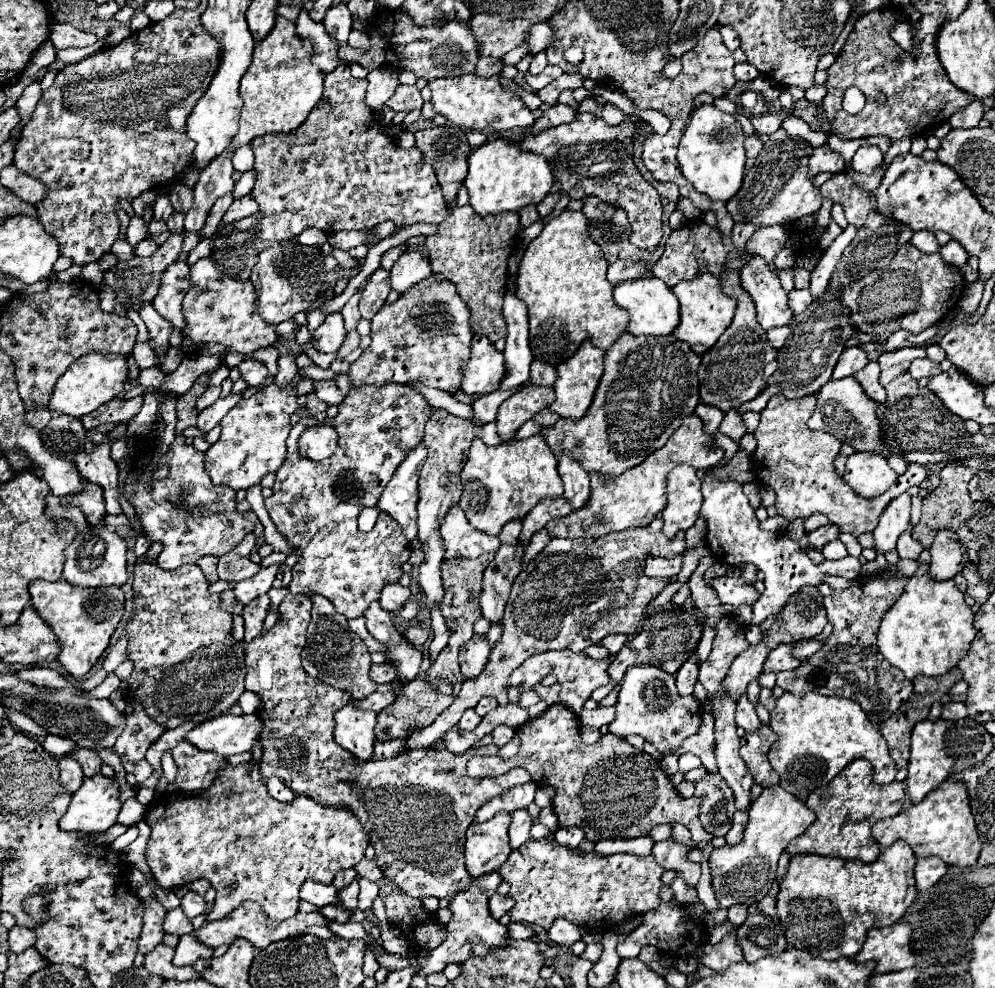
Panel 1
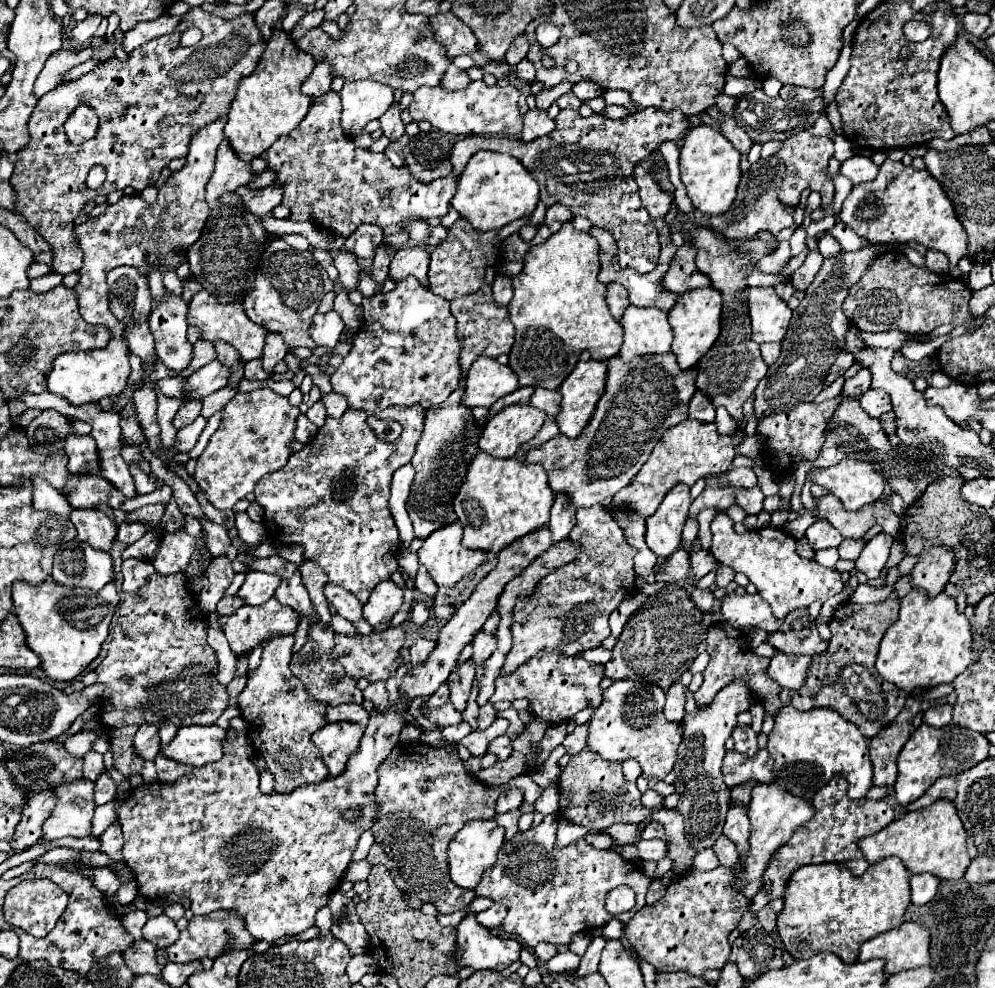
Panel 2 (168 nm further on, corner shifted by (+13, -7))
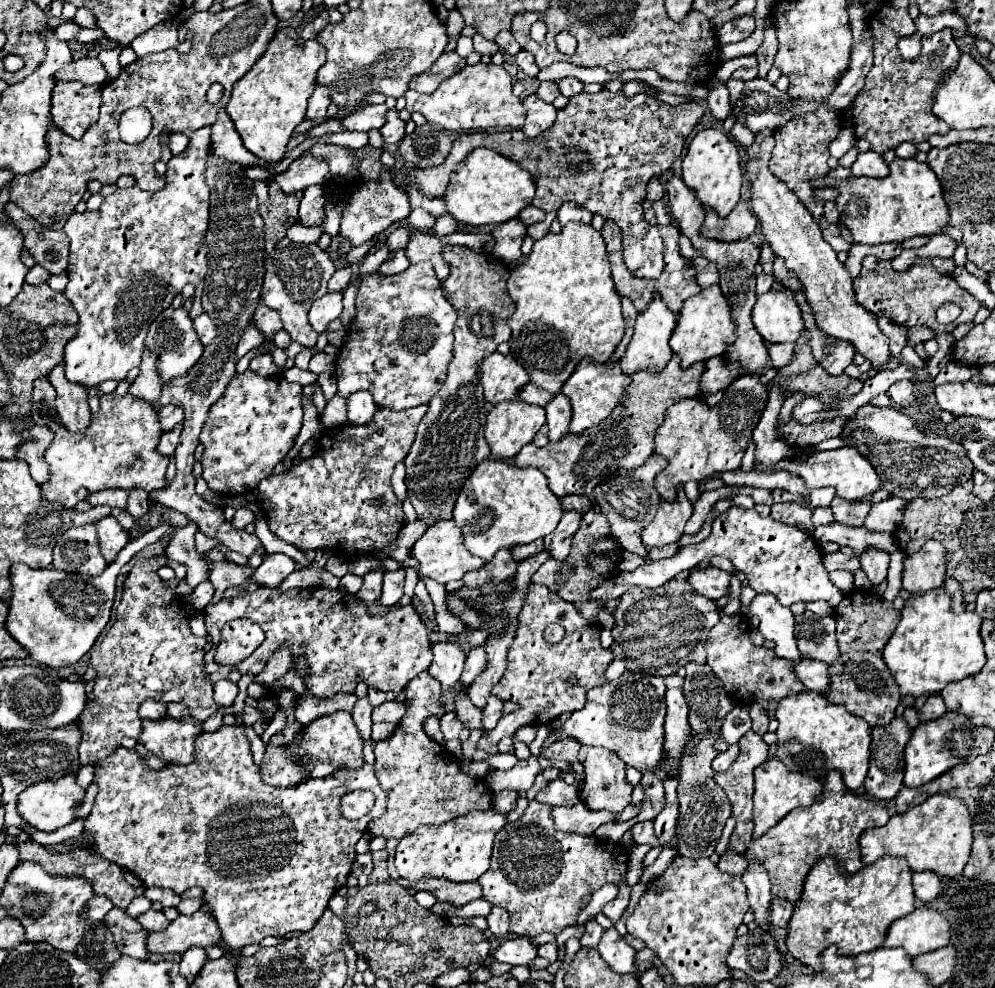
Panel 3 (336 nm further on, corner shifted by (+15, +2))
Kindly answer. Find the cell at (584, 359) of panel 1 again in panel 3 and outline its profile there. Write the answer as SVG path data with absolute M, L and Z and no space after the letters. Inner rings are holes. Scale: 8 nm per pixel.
M588 356L582 358L582 362L576 366L574 374L566 380L566 384L562 388L562 392L572 402L570 432L572 434L582 434L586 428L596 426L598 422L608 418L608 414L612 412L612 408L616 406L616 402L624 394L624 388L628 386L628 382L630 382L630 376L620 370L618 362L614 362L614 366L608 366L608 364L592 362L592 358L588 358Z

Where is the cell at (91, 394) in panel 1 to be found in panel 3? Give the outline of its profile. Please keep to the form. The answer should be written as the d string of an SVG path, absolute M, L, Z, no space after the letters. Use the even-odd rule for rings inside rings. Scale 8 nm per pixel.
M210 126L192 134L188 148L172 156L166 170L166 186L152 196L144 190L126 188L116 190L104 198L96 212L72 212L64 224L64 232L70 240L68 256L68 286L64 296L72 302L80 316L78 336L72 338L64 348L64 376L68 382L76 382L84 388L100 386L104 380L124 380L126 374L140 364L144 338L152 318L172 304L172 298L182 292L186 284L198 284L206 270L206 246L204 234L208 228L208 206L210 190L204 182L206 162L210 152Z

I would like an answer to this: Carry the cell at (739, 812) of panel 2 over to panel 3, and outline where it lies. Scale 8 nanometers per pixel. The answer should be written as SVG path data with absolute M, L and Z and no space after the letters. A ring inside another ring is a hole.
M750 860L748 868L742 874L742 880L748 888L748 900L754 912L754 920L760 928L768 930L768 902L772 900L768 872L764 872L764 866L760 862Z

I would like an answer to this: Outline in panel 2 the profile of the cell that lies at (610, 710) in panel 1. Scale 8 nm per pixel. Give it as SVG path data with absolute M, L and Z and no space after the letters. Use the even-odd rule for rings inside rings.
M588 723L578 725L574 729L574 733L570 733L562 743L566 747L566 753L568 755L578 755L582 749L586 749L586 735L588 735Z

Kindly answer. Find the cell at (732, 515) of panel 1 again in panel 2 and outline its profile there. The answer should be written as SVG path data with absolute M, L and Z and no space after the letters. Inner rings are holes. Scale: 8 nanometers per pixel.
M720 511L712 521L712 533L714 539L710 553L714 555L714 559L722 565L732 567L734 571L748 575L750 583L756 585L760 597L768 601L778 619L784 619L790 611L808 607L814 601L826 601L828 597L842 593L840 573L822 567L814 559L802 559L796 553L796 539L790 537L784 529L764 527L736 533L732 529L732 519L724 511Z

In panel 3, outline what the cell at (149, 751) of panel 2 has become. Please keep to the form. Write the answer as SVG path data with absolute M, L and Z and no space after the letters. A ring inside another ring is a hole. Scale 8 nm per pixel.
M146 700L142 706L140 706L140 720L160 720L160 718L166 718L166 706L156 702L156 700Z

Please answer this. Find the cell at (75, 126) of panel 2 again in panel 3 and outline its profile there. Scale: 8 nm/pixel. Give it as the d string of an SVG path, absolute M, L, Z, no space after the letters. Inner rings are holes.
M58 82L52 94L52 110L56 126L68 136L80 140L90 124L94 124L98 118L100 86Z

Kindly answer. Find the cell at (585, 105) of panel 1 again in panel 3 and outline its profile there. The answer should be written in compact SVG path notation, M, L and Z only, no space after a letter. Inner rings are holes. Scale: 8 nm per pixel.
M562 78L562 80L558 80L558 88L560 88L560 94L562 96L570 98L570 96L582 92L584 90L584 84L578 78Z

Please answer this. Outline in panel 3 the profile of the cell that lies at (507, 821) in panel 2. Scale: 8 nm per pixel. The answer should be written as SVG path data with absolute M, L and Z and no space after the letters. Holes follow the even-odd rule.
M500 792L494 796L492 800L492 808L498 812L498 814L504 814L508 816L514 808L516 808L516 800L518 800L518 794L512 794L512 792Z

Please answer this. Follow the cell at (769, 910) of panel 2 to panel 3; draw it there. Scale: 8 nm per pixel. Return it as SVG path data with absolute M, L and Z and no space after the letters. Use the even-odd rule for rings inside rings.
M772 898L772 902L770 902L770 922L778 928L786 928L788 918L792 916L792 910L794 910L792 902L788 902L784 898Z

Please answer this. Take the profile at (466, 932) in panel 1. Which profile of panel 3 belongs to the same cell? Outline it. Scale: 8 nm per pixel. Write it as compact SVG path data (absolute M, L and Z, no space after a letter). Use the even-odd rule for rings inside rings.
M512 938L512 940L502 940L500 946L492 950L492 956L498 962L506 962L510 966L520 966L520 964L530 964L536 958L536 946L528 938Z

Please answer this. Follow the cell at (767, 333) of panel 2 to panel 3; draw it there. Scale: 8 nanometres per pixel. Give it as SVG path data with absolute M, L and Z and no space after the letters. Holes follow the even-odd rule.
M768 290L752 308L754 328L766 342L796 342L804 320L792 290Z

